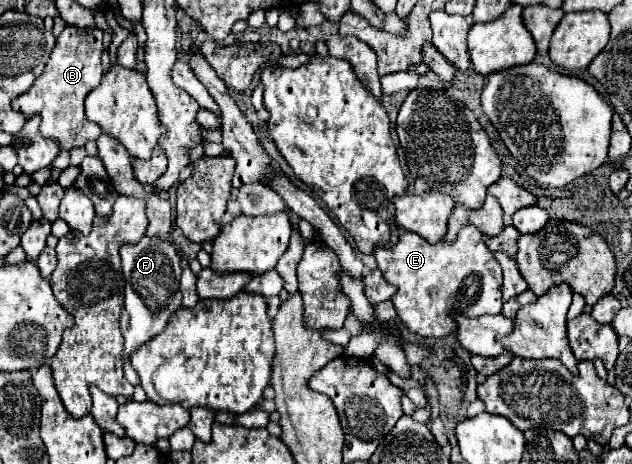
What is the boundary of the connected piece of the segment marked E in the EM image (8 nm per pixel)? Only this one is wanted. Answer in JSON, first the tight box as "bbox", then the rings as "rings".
{"bbox":[374,225,502,337],"rings":[[[464,225],[460,229],[456,241],[448,243],[446,239],[440,239],[434,245],[416,233],[404,231],[400,235],[400,241],[392,249],[376,247],[374,257],[376,257],[378,269],[382,271],[386,281],[398,287],[396,295],[392,297],[392,303],[398,311],[398,317],[412,333],[426,335],[426,337],[444,337],[456,329],[454,315],[464,313],[468,317],[480,317],[480,315],[488,315],[488,313],[496,315],[502,309],[500,263],[496,263],[496,257],[492,255],[492,251],[488,251],[488,245],[484,243],[484,235],[480,231],[476,231],[476,227],[472,227],[472,225]]]}

